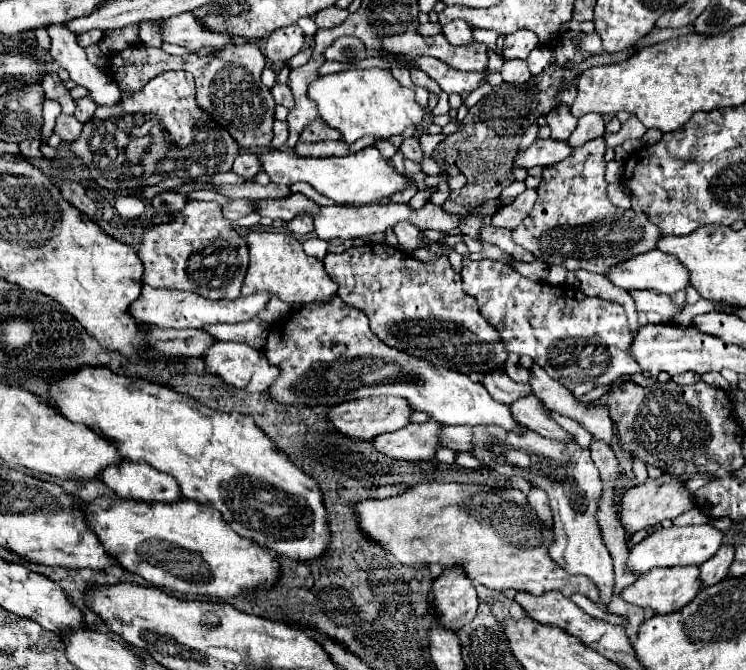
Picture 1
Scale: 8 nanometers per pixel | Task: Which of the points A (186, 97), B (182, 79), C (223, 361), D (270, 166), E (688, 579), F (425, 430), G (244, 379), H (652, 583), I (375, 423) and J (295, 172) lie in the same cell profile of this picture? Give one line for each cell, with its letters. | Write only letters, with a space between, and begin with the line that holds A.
A B
C G
D J
E H
F
I

